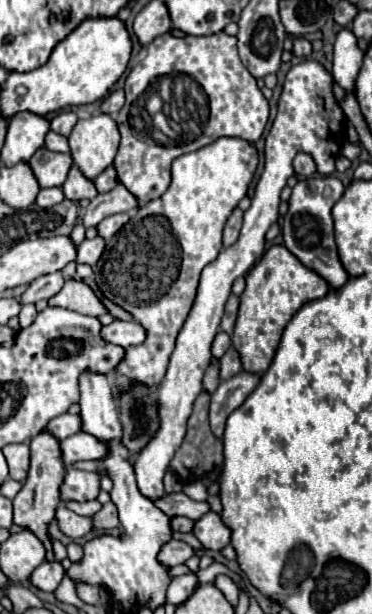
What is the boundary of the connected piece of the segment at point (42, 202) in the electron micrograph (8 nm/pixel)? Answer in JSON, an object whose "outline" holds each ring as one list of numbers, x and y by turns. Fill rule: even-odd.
{"outline":[[51,187,51,189,41,189,39,195,37,195,37,201,35,201,35,203,37,203,39,207,47,209,47,207,53,207,53,205,61,203,63,199,65,199,63,191,61,191,59,187]]}

